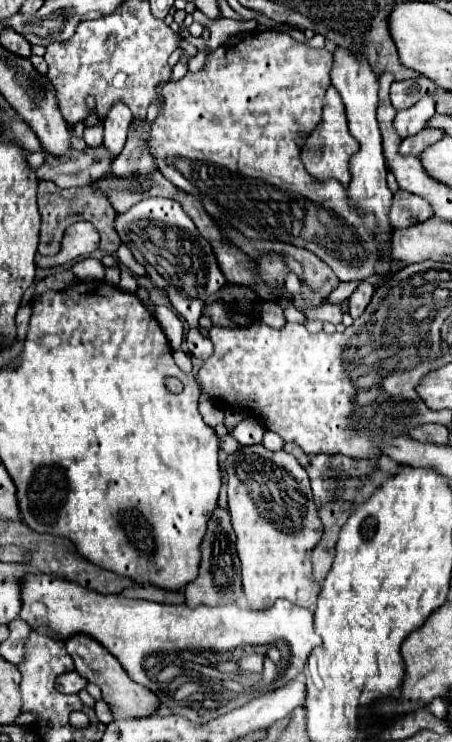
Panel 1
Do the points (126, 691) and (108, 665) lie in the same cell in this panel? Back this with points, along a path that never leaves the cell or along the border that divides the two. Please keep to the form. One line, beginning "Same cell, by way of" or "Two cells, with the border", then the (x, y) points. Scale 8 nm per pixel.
Same cell, by way of (117, 678)

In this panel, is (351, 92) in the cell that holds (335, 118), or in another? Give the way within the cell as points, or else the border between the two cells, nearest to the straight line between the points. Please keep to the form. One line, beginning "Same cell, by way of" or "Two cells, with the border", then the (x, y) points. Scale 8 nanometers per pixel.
Two cells, with the border (332, 86), (337, 89), (345, 104), (349, 133), (360, 145), (359, 151), (350, 160), (351, 178), (347, 187)

